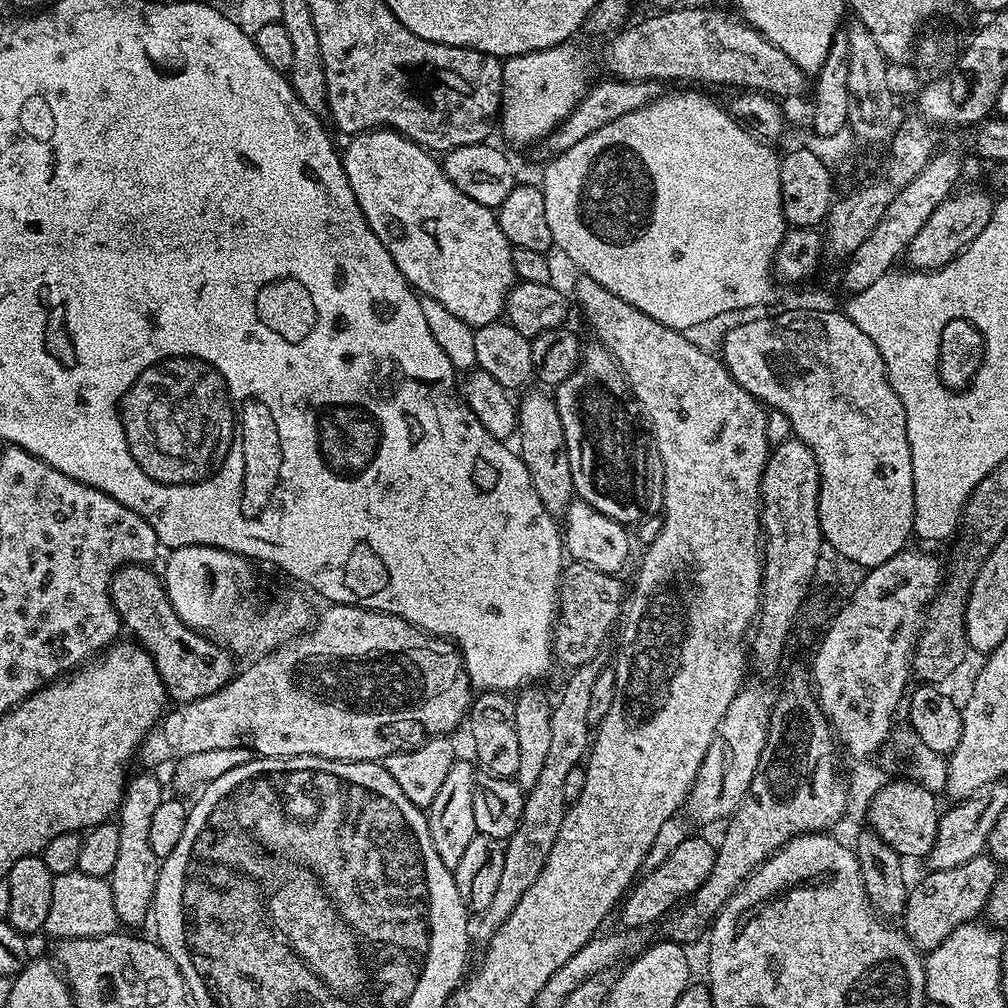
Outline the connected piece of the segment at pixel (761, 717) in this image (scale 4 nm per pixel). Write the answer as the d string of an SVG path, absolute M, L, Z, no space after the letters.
M750 684L741 687L734 702L730 702L726 714L722 714L714 742L710 750L706 750L706 758L702 758L696 783L692 785L692 792L686 801L687 815L693 821L701 820L704 824L711 820L727 821L750 790L750 782L758 770L760 755L766 746L768 723L777 698L777 693L771 692L766 685Z

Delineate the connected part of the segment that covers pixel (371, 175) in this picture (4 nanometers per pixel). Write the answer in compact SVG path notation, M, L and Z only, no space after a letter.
M374 128L371 132L357 132L349 140L352 141L342 148L342 159L344 173L350 182L350 190L354 190L354 198L358 198L358 206L362 210L370 230L374 230L374 234L384 243L386 250L390 250L390 258L394 258L398 270L408 279L408 283L416 289L417 293L442 302L442 306L446 306L446 310L450 310L450 314L462 318L462 322L472 325L473 329L481 328L490 322L501 319L508 292L512 289L512 285L517 283L517 279L516 271L512 265L513 247L508 243L506 234L502 234L500 223L496 221L496 212L474 202L474 198L462 194L462 190L458 190L458 186L454 186L454 182L450 182L450 178L445 174L443 163L421 144L415 144L413 140L406 139L401 132L393 132L390 128Z

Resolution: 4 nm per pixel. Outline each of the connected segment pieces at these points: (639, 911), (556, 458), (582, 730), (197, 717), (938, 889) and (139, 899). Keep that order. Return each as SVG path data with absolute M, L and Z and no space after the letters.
M696 834L689 835L686 842L682 842L682 846L678 846L678 850L674 850L674 854L670 854L670 858L666 858L666 862L662 862L662 866L658 866L653 872L644 872L628 889L622 903L618 908L618 917L620 916L621 925L624 928L642 928L647 929L648 924L663 921L683 901L685 898L697 892L706 882L706 878L710 878L710 870L714 870L714 862L716 861L717 845L712 844L708 840Z
M527 392L518 400L518 455L526 470L530 470L530 482L534 482L534 490L542 506L553 514L563 514L572 505L576 487L570 474L570 454L562 418L556 409L555 399L549 393L547 396L544 392Z
M593 662L584 664L571 673L564 693L552 704L550 718L550 751L546 762L532 788L527 789L524 797L522 818L518 822L518 830L504 844L504 861L502 862L502 882L494 894L490 906L479 913L480 925L475 925L474 936L480 942L495 934L498 926L510 918L514 906L518 906L518 898L526 894L530 886L542 874L542 866L546 866L546 858L550 858L550 850L554 850L554 842L558 838L558 830L562 830L562 818L568 811L570 801L563 791L570 770L574 770L587 757L590 751L590 725L588 711L590 707L590 690L594 687L594 678L598 678L601 665Z
M353 604L327 605L324 613L315 617L314 623L308 631L301 632L298 638L293 638L286 644L281 644L272 652L265 652L259 658L253 659L248 669L237 671L232 681L222 690L200 698L189 704L182 704L172 709L161 719L159 725L149 732L138 753L141 769L156 770L160 760L179 762L190 754L203 754L206 750L230 750L231 748L249 748L260 758L283 758L286 756L321 756L327 760L363 760L368 748L380 736L380 731L387 724L400 724L403 720L413 720L421 724L428 734L452 734L456 727L465 723L468 709L472 707L474 689L468 680L468 671L464 669L464 662L455 644L440 639L439 636L430 636L422 629L414 627L410 622L398 618L394 614L386 614L369 608L359 608Z
M981 854L962 866L954 866L945 872L932 870L927 874L929 876L922 877L917 888L915 885L909 891L902 917L903 931L907 932L913 946L921 950L937 948L958 930L958 926L973 923L983 913L996 885L998 864L991 856Z
M140 774L127 781L124 789L124 801L120 803L118 827L120 841L118 842L118 858L114 858L114 866L110 883L114 896L114 908L117 910L119 923L140 924L149 919L152 911L152 899L156 893L156 883L160 873L161 861L156 856L150 834L150 821L154 819L154 810L166 798L164 788L155 780L155 775Z

